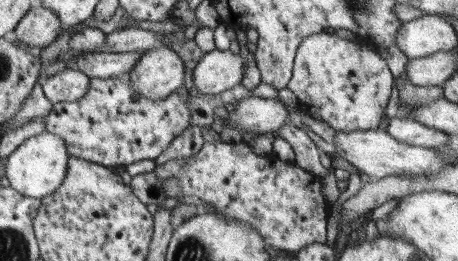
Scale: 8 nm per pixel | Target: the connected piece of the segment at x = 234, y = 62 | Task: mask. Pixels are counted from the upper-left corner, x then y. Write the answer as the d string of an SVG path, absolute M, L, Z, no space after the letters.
M232 51L206 53L192 71L194 87L202 95L218 95L234 85L240 85L244 77L244 59Z

